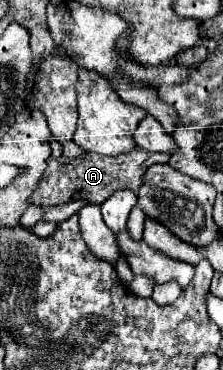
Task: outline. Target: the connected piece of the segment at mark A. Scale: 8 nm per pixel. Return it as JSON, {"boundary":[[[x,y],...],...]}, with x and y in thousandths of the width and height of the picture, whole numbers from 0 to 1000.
{"boundary":[[[605,400],[605,411],[516,427],[444,422],[444,416],[372,416],[354,432],[300,432],[291,454],[283,454],[291,427],[220,427],[184,503],[175,514],[157,514],[139,546],[166,557],[265,557],[318,541],[399,541],[408,551],[462,551],[462,541],[480,541],[543,503],[578,514],[614,514],[659,449],[686,438],[749,438],[749,432],[758,427],[740,416],[668,416],[632,400]]]}

